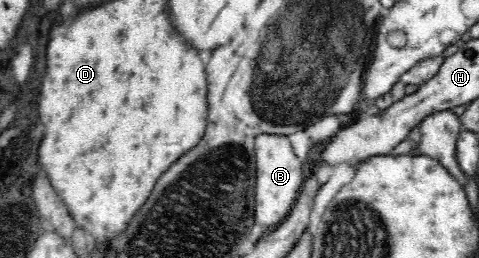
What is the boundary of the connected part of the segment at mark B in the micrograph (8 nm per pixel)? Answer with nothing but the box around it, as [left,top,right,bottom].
[254,134,304,229]

